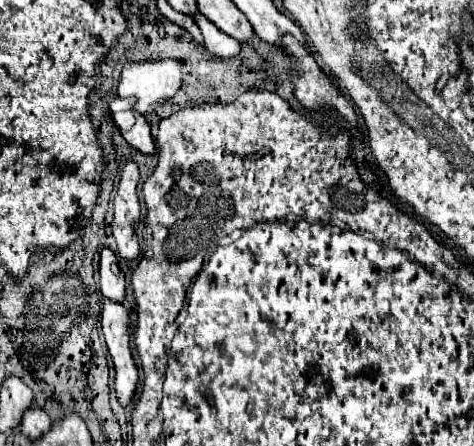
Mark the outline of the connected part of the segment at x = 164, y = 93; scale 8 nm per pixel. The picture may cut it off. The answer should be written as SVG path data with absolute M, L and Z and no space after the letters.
M172 58L126 62L118 96L138 96L136 110L146 114L158 100L172 98L182 86L182 62Z

